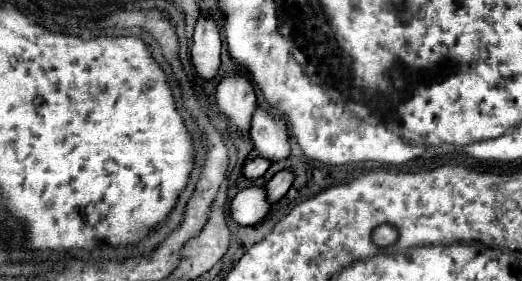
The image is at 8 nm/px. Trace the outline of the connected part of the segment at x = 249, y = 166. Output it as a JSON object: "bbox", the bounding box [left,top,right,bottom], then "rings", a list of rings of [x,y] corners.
{"bbox":[244,149,272,179],"rings":[[[252,149],[244,163],[244,175],[248,179],[258,179],[270,169],[270,165],[272,165],[272,161],[268,161],[268,157],[260,157],[260,153],[256,153],[256,149]]]}

